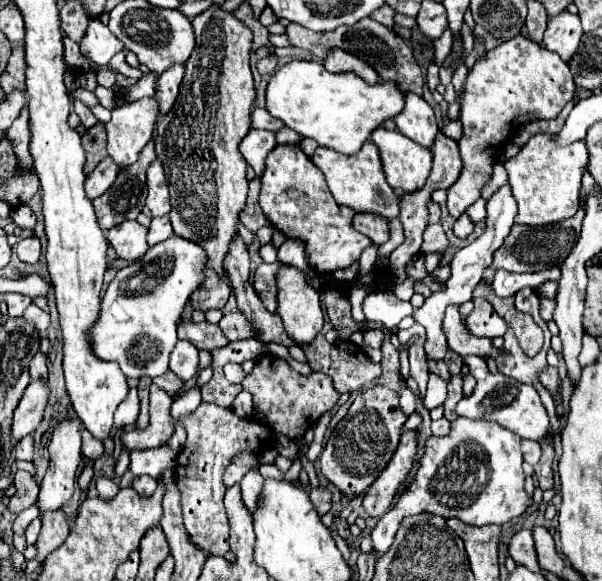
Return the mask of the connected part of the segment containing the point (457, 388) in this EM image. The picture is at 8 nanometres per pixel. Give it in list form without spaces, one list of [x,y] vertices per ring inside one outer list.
[[[458,375],[456,379],[452,379],[452,381],[448,383],[448,397],[446,397],[446,401],[444,401],[444,417],[446,417],[448,421],[456,421],[456,419],[458,419],[458,415],[454,413],[454,407],[456,407],[456,403],[458,403],[462,397],[464,397],[464,393],[462,393],[462,379],[460,379],[460,375]]]

